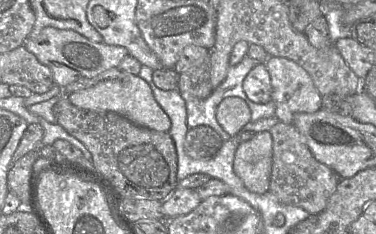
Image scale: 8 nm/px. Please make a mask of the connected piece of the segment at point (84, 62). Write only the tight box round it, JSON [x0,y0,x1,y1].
[23,26,130,89]

